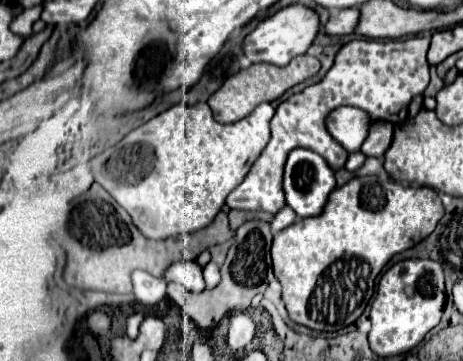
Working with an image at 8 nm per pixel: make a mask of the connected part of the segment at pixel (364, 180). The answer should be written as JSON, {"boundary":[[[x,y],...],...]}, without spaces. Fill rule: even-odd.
{"boundary":[[[376,176],[352,178],[344,186],[330,192],[322,214],[314,218],[300,218],[292,226],[274,234],[272,242],[272,268],[274,276],[282,284],[282,298],[290,320],[318,332],[336,332],[354,324],[370,298],[374,296],[376,278],[388,260],[418,244],[426,238],[440,218],[444,216],[444,206],[440,196],[432,188],[404,188],[400,184],[380,186]]]}

